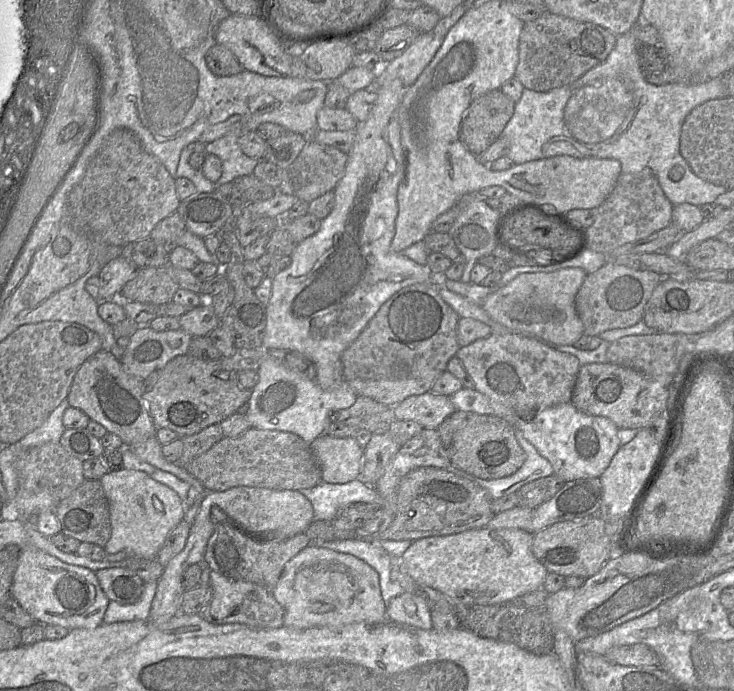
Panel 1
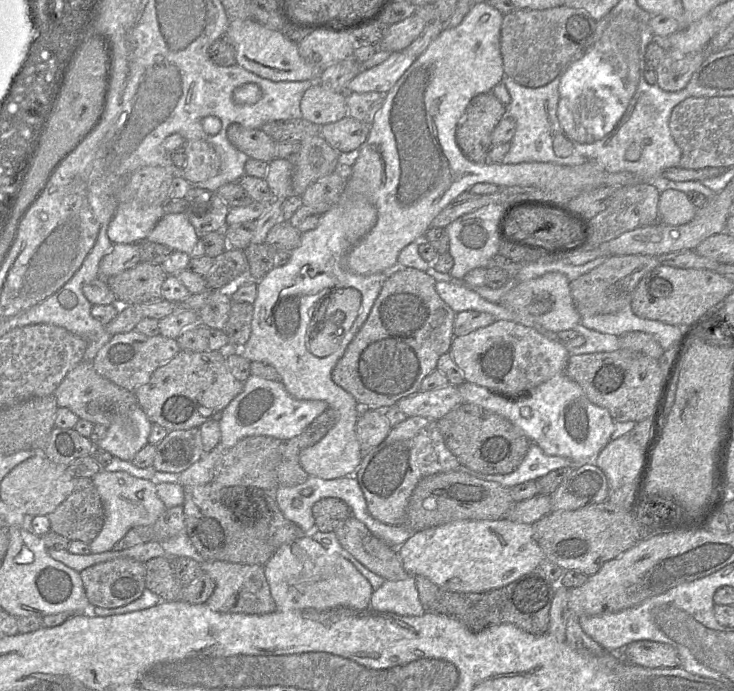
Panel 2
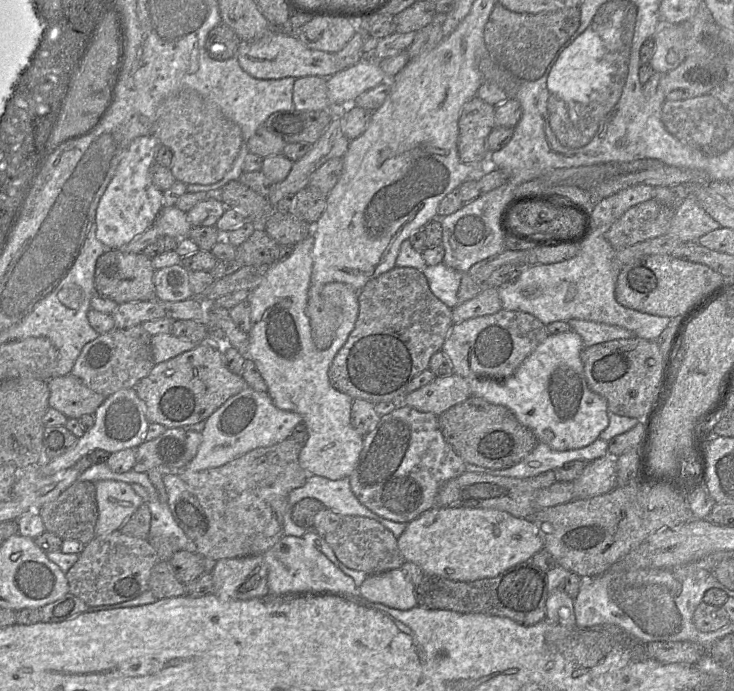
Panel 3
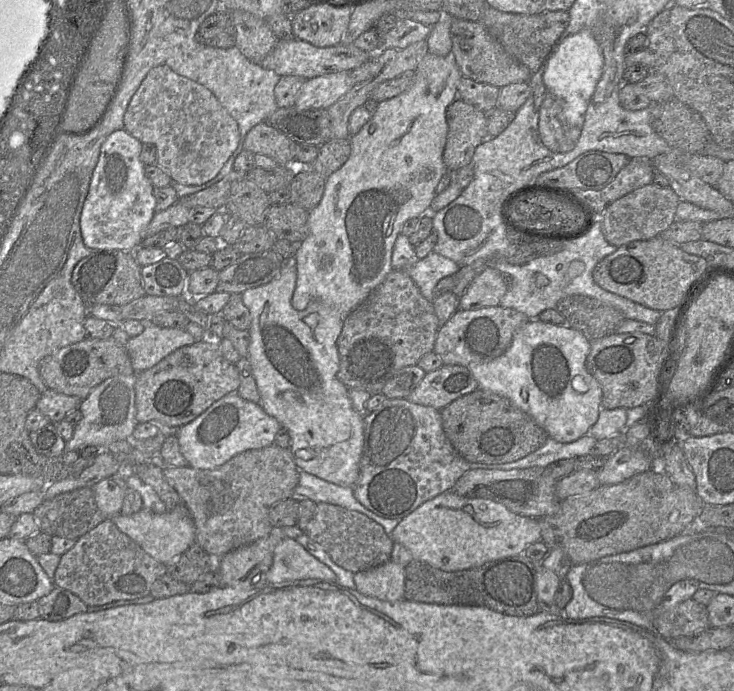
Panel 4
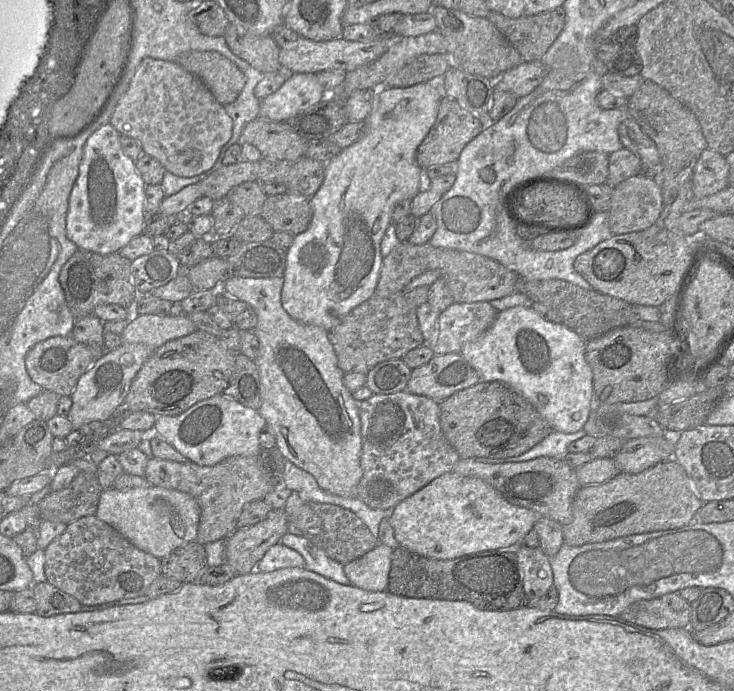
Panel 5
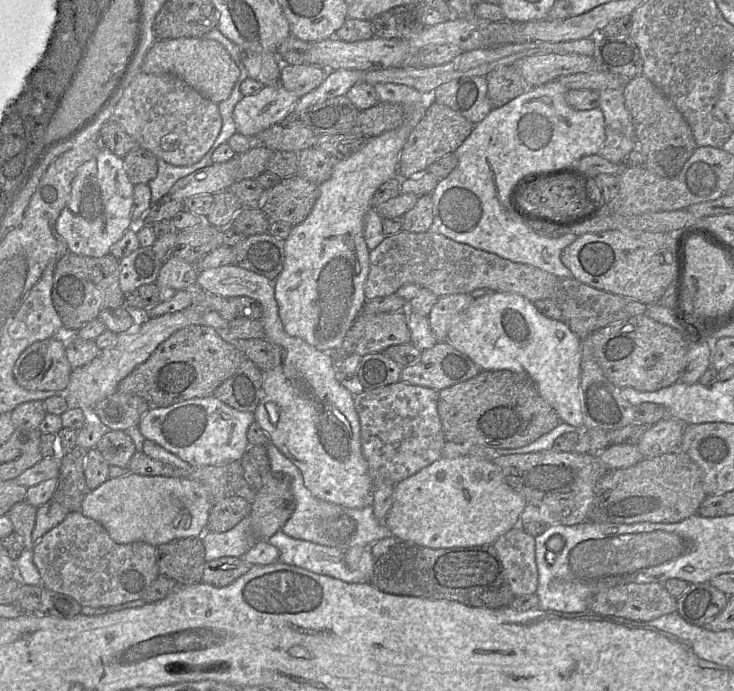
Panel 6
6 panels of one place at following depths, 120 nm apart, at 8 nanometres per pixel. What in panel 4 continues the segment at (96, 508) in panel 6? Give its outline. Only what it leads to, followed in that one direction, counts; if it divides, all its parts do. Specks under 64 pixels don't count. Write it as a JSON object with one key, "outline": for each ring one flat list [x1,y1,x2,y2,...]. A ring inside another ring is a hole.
{"outline":[[142,508,136,513,130,515,119,513,110,519,122,533,139,545,147,554,165,565,195,544,196,528,193,519,191,516,183,515,177,511,167,510,162,514,157,514]]}

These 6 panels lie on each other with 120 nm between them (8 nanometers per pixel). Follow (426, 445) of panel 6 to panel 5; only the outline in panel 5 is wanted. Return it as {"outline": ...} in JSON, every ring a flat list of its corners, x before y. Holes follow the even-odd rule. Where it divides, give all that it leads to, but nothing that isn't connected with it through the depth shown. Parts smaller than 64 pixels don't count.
{"outline":[[409,393,374,394,359,403,361,421,361,468,363,476,357,487,357,497,371,508,387,512,435,478,451,472,461,459,443,435,439,419,439,403,431,398]]}

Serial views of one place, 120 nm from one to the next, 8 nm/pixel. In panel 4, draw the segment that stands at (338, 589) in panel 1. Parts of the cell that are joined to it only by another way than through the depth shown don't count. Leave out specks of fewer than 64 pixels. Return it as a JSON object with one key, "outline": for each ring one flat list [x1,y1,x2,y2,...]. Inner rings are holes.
{"outline":[[283,538,274,549,273,561,267,572,268,584,290,584,307,579,335,583,336,575,295,539]]}

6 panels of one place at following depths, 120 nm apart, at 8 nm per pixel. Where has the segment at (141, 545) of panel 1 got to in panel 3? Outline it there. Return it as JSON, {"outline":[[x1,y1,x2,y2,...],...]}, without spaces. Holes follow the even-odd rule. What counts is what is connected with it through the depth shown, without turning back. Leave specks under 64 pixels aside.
{"outline":[[102,480,94,484,98,510,95,537,99,537,119,530,144,501,129,483]]}

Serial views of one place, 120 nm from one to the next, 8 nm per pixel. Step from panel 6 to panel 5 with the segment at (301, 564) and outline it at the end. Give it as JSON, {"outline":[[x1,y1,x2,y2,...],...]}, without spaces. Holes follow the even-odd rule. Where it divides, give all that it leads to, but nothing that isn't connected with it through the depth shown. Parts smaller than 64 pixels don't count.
{"outline":[[287,532,279,543,301,554,305,561,305,569,337,583,352,586,344,572,344,565,330,558,323,549,314,545,304,536,296,536]]}

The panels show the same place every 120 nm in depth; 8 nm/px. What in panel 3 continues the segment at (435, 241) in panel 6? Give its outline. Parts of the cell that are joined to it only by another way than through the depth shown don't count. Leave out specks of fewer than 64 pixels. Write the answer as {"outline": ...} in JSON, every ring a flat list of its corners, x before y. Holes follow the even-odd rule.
{"outline":[[483,286,480,292,472,299,460,303,452,309,453,323,494,314,502,309,497,288]]}

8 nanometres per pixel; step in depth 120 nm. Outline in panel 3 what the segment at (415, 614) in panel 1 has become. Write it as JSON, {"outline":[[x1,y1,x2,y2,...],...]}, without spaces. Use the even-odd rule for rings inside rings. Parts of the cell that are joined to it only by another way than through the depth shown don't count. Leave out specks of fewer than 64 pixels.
{"outline":[[400,568,368,575,359,586,358,594,370,602,397,610,417,606,414,585]]}

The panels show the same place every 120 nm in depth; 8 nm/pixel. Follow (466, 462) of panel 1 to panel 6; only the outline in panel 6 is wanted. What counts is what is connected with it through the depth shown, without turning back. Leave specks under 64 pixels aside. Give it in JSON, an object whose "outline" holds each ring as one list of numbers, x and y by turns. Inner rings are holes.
{"outline":[[481,370,473,378,439,391,438,414,446,441,489,449,526,446,561,421,526,374,511,370]]}

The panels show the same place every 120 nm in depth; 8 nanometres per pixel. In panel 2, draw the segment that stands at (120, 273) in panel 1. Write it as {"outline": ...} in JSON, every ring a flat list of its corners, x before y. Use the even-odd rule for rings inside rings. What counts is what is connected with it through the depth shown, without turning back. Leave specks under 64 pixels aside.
{"outline":[[114,244,100,263,100,278,108,279,141,262,140,244]]}

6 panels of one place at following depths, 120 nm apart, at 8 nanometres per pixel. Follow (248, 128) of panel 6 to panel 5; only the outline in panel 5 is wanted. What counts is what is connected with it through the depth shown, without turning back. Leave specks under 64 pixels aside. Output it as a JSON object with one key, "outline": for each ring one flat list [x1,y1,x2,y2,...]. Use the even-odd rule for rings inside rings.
{"outline":[[316,73,291,74,276,92,261,100,259,118,285,122,317,105,327,94]]}

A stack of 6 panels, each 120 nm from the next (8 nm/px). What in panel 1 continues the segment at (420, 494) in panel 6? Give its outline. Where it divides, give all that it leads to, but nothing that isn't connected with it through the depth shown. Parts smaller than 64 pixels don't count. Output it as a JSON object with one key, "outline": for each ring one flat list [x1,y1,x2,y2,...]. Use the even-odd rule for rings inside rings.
{"outline":[[471,529,457,534,425,537,412,542,401,557,405,572,415,581,440,591,449,600,464,605,499,604,543,588,548,574,532,552,533,534,524,529]]}

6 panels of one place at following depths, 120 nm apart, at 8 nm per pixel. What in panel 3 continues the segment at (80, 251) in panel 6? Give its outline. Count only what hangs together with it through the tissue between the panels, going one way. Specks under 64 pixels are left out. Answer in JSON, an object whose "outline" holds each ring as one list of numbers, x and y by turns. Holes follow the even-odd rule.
{"outline":[[155,136,135,138,99,201,96,211,96,237,108,249,124,248,152,227,164,208,163,192,153,184,150,177,150,168,156,163,155,156,159,145,162,144]]}

